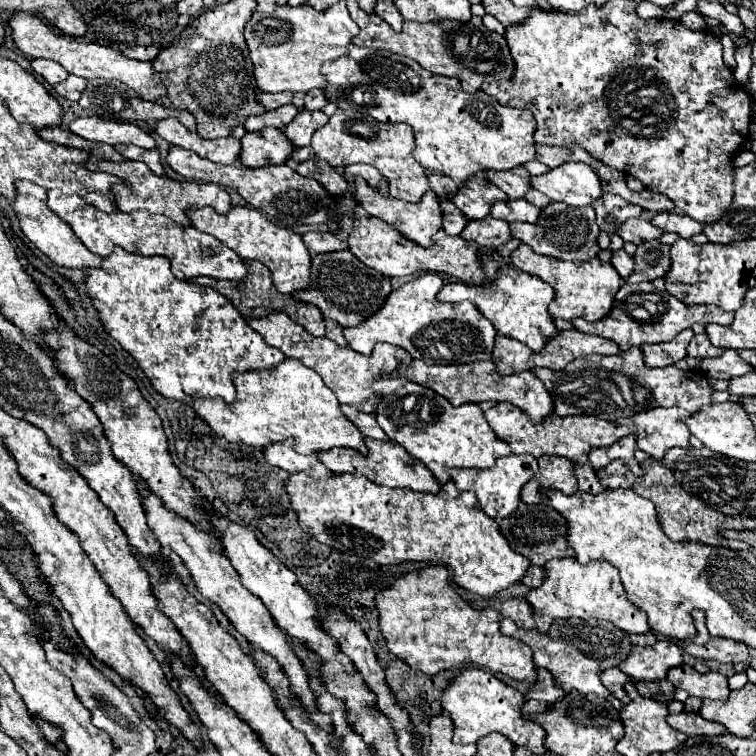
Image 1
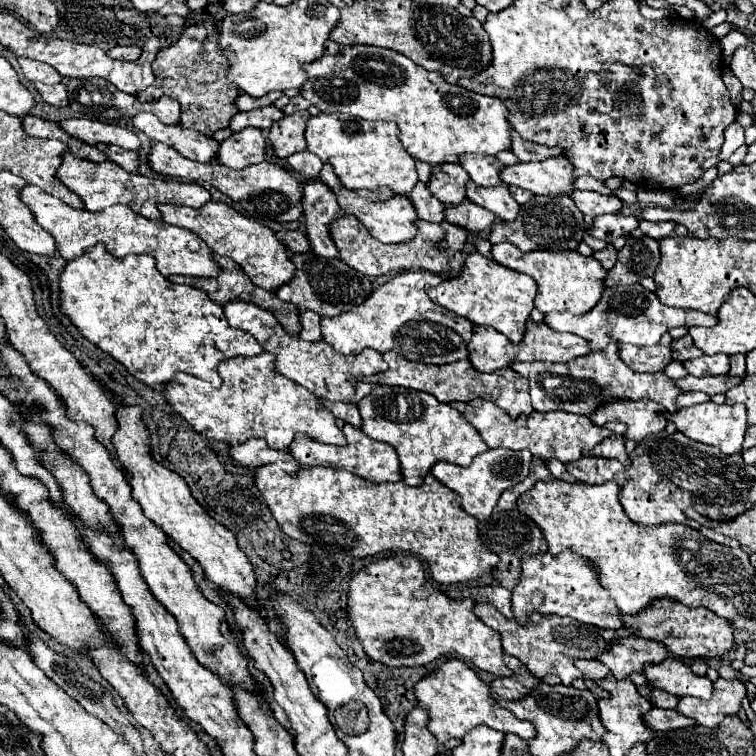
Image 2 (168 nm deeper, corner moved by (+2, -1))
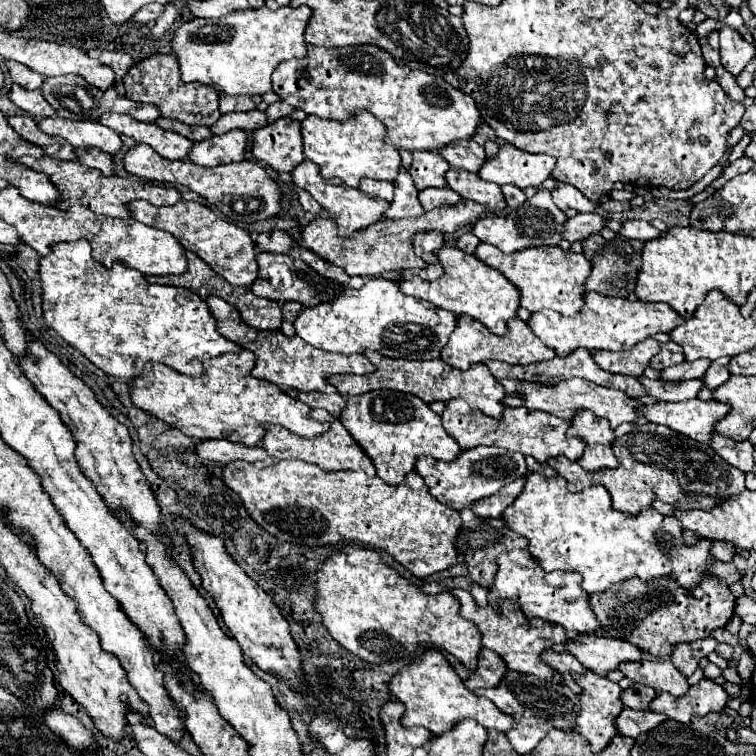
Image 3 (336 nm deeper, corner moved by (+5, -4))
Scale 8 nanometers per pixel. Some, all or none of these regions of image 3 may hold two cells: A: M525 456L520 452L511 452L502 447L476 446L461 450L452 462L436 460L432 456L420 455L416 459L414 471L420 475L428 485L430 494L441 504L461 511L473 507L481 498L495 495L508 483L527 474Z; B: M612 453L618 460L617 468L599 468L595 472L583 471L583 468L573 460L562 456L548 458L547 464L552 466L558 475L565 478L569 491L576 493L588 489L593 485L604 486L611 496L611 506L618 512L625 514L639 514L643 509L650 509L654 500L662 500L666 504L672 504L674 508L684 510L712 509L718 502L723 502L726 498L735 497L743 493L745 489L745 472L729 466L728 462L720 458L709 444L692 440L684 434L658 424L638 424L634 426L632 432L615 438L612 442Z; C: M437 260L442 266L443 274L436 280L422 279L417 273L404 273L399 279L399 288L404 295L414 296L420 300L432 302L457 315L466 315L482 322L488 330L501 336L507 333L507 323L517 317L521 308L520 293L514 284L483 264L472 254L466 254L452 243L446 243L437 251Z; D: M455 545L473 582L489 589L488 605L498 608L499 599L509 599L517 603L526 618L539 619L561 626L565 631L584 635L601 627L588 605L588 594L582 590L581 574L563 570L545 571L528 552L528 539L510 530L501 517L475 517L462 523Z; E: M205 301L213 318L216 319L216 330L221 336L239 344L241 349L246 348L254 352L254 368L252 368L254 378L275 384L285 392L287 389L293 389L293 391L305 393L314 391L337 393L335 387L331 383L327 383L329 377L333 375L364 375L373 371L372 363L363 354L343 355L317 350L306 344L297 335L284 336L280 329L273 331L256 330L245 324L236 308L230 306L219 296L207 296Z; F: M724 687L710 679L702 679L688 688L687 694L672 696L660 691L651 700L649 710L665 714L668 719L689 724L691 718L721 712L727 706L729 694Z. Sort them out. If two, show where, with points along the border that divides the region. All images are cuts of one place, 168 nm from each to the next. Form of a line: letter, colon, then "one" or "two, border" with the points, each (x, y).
A: one
B: one
C: one
D: two, border (526, 549), (509, 549), (502, 552), (496, 558), (495, 575), (492, 585), (488, 588)
E: one
F: one

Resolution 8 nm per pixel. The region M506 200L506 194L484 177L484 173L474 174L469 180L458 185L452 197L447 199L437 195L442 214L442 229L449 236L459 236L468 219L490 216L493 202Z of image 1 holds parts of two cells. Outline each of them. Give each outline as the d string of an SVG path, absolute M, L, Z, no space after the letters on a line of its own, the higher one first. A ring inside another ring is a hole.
M477 173L458 185L450 200L467 219L477 220L490 216L493 202L506 200L506 194L497 186L492 186L484 173Z
M437 195L438 205L442 214L442 229L449 236L459 236L465 228L467 217L462 214L457 206L453 205L452 200Z

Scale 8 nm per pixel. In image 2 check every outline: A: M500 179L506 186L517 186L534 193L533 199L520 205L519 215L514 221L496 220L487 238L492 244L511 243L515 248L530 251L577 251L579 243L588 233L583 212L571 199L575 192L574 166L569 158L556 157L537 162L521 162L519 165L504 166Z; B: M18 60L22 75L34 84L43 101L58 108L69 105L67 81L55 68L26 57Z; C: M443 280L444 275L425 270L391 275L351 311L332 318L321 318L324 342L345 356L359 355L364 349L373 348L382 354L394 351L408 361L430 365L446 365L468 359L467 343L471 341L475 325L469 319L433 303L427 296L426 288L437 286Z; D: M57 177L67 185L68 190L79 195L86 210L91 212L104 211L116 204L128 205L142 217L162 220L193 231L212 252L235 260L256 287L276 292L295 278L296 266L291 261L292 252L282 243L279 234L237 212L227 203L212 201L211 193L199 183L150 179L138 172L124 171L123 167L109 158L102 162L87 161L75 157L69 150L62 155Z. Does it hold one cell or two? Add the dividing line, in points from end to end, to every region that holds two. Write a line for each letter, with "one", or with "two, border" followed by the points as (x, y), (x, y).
A: two, border (534, 195), (567, 194), (569, 196)
B: two, border (65, 81), (55, 83), (35, 81), (33, 83)
C: one
D: two, border (211, 200), (197, 208), (184, 204), (162, 203), (158, 207), (162, 219)

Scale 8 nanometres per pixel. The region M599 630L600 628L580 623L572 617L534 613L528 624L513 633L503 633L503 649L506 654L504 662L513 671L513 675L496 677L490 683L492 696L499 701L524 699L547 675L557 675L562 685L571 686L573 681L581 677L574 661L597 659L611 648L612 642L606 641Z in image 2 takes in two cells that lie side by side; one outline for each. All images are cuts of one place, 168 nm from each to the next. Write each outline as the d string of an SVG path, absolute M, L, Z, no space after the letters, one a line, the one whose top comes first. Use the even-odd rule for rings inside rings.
M534 613L529 618L528 624L519 627L513 633L503 633L503 649L505 654L523 662L527 670L537 679L557 675L562 685L571 686L573 681L581 677L574 661L597 659L611 648L612 642L606 641L599 630L600 628L580 623L572 617Z
M505 655L504 662L507 667L513 671L513 675L507 677L496 677L491 686L491 693L494 698L504 701L515 701L524 699L524 696L531 694L531 691L538 687L542 680L534 677L532 673L527 670L523 662L512 657L512 655Z

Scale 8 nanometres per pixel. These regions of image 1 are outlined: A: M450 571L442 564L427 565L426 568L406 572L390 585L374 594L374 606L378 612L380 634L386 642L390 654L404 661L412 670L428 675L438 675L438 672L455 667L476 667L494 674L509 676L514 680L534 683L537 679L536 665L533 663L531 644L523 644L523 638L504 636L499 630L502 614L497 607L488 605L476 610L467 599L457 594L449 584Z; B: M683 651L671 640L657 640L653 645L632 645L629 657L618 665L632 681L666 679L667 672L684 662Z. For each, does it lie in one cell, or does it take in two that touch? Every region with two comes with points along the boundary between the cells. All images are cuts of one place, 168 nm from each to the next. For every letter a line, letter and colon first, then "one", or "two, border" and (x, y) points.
A: one
B: one

